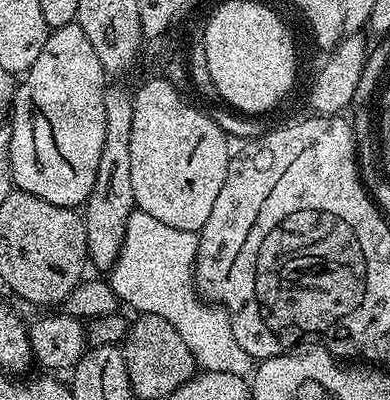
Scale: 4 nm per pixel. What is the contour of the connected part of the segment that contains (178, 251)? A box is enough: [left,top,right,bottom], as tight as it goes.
[108,209,256,378]

